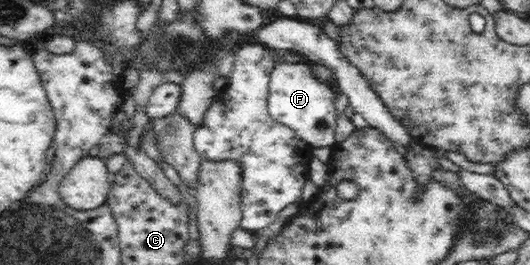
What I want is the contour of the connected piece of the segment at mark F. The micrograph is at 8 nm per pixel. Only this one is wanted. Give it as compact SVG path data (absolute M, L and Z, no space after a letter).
M282 61L274 65L271 73L269 114L274 121L288 126L312 147L334 146L336 143L336 93L314 77L311 67L304 61Z

